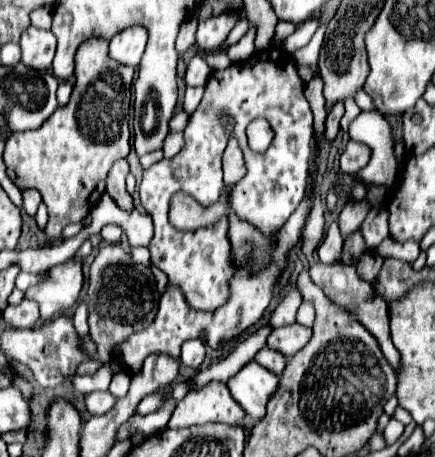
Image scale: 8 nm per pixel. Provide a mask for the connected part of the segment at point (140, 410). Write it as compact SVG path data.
M160 394L148 395L138 404L135 414L145 415L157 410L162 404L164 404L164 400Z

